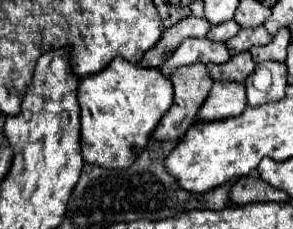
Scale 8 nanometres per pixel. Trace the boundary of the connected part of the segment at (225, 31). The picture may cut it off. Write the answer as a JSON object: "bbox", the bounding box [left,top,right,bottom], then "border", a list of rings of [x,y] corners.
{"bbox":[208,19,240,43],"border":[[[230,19],[230,21],[226,21],[226,23],[220,23],[220,25],[214,25],[214,27],[210,27],[210,31],[208,31],[208,39],[210,41],[220,41],[220,43],[226,43],[228,39],[232,39],[236,33],[240,31],[240,25],[234,21],[234,19]]]}

